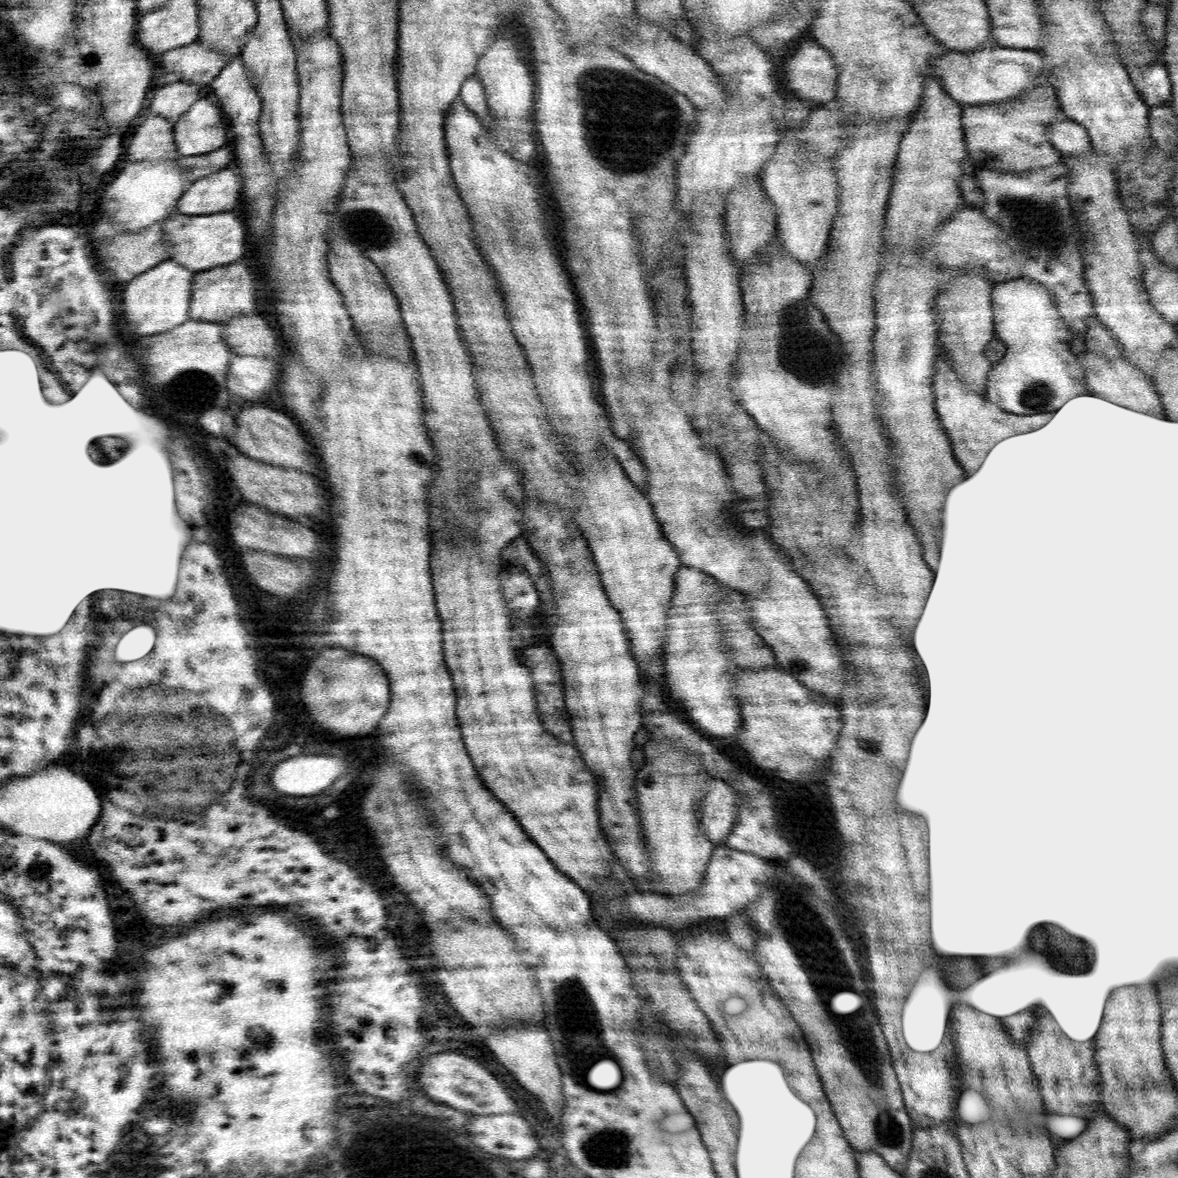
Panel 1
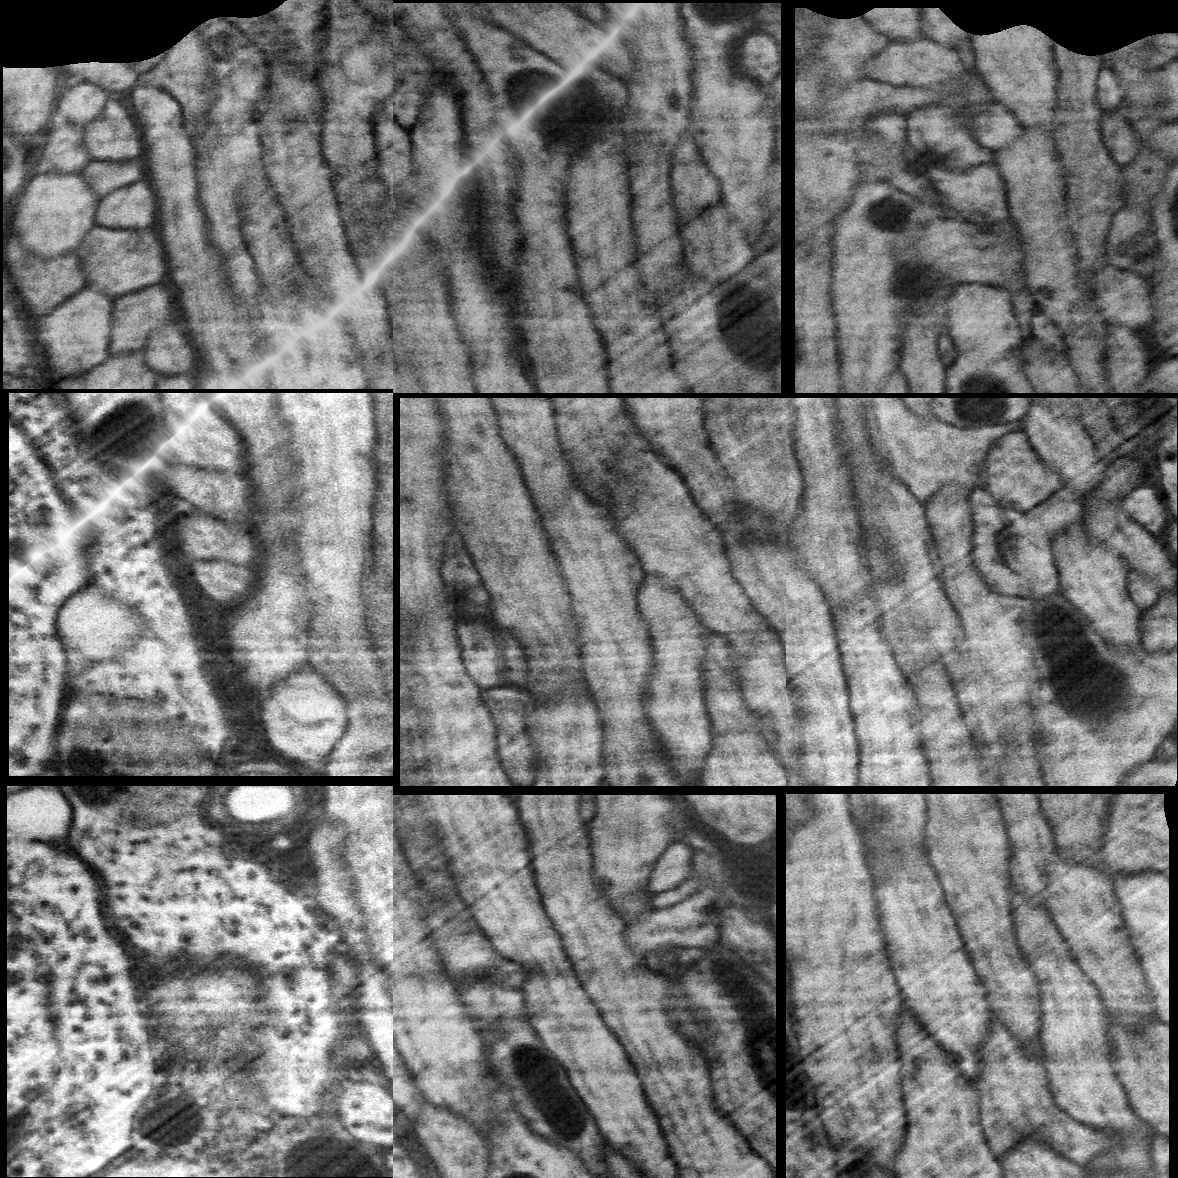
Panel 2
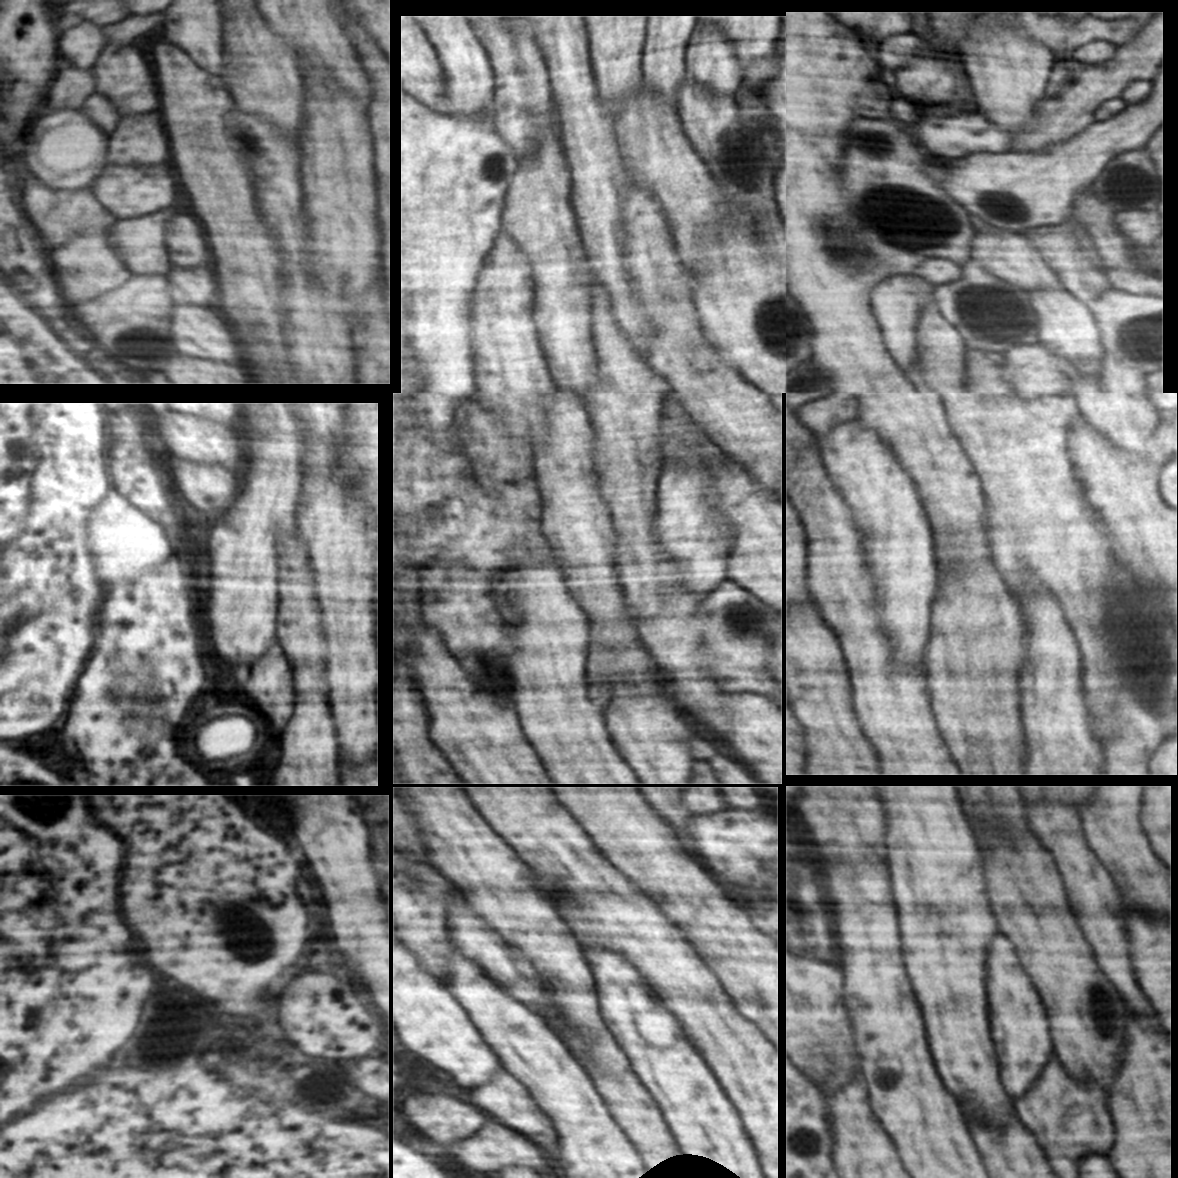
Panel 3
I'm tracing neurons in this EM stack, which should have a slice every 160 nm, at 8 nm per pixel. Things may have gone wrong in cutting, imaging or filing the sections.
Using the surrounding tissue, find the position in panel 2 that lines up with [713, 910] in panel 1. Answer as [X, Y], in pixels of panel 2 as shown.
[637, 959]

